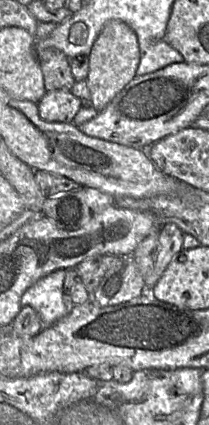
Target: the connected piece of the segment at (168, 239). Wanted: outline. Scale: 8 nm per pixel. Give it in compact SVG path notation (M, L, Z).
M167 223L159 230L159 250L152 272L145 277L147 292L157 283L173 258L183 249L184 233L173 224Z

